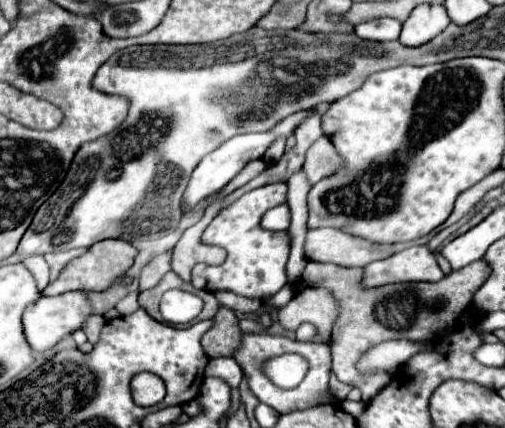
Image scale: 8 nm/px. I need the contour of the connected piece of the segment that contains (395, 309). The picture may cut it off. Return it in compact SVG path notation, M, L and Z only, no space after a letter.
M484 260L472 262L460 270L452 270L440 282L400 282L384 284L380 288L362 288L364 268L344 268L336 264L308 262L302 280L316 288L330 290L340 304L340 318L332 332L332 372L340 382L360 388L362 400L368 402L376 392L388 384L388 376L358 376L356 362L374 344L386 340L428 340L450 328L462 308L466 308L472 294L486 282L488 268Z

